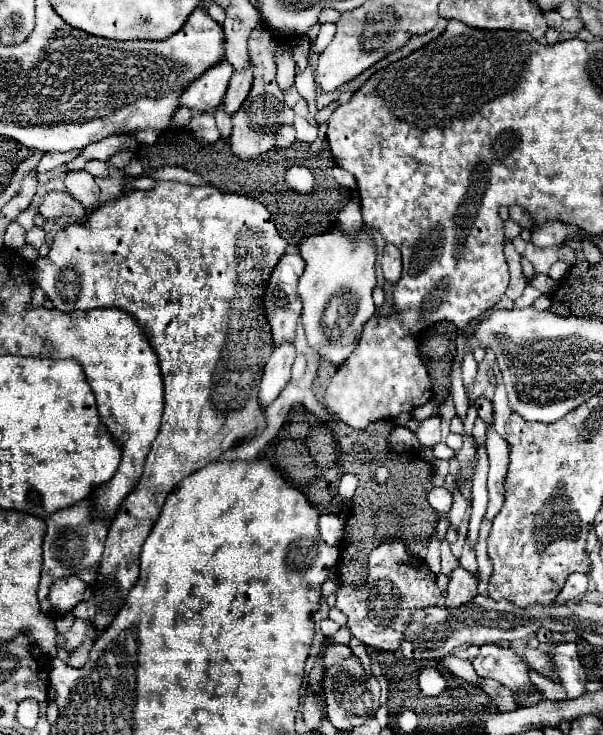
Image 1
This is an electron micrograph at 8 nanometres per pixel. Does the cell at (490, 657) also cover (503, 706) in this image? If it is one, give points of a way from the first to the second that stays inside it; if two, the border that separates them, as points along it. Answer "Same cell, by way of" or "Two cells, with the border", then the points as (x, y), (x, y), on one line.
Two cells, with the border (482, 678), (494, 679), (497, 680), (500, 684), (507, 686), (512, 691), (512, 694), (515, 696), (515, 699), (517, 699), (519, 707)

